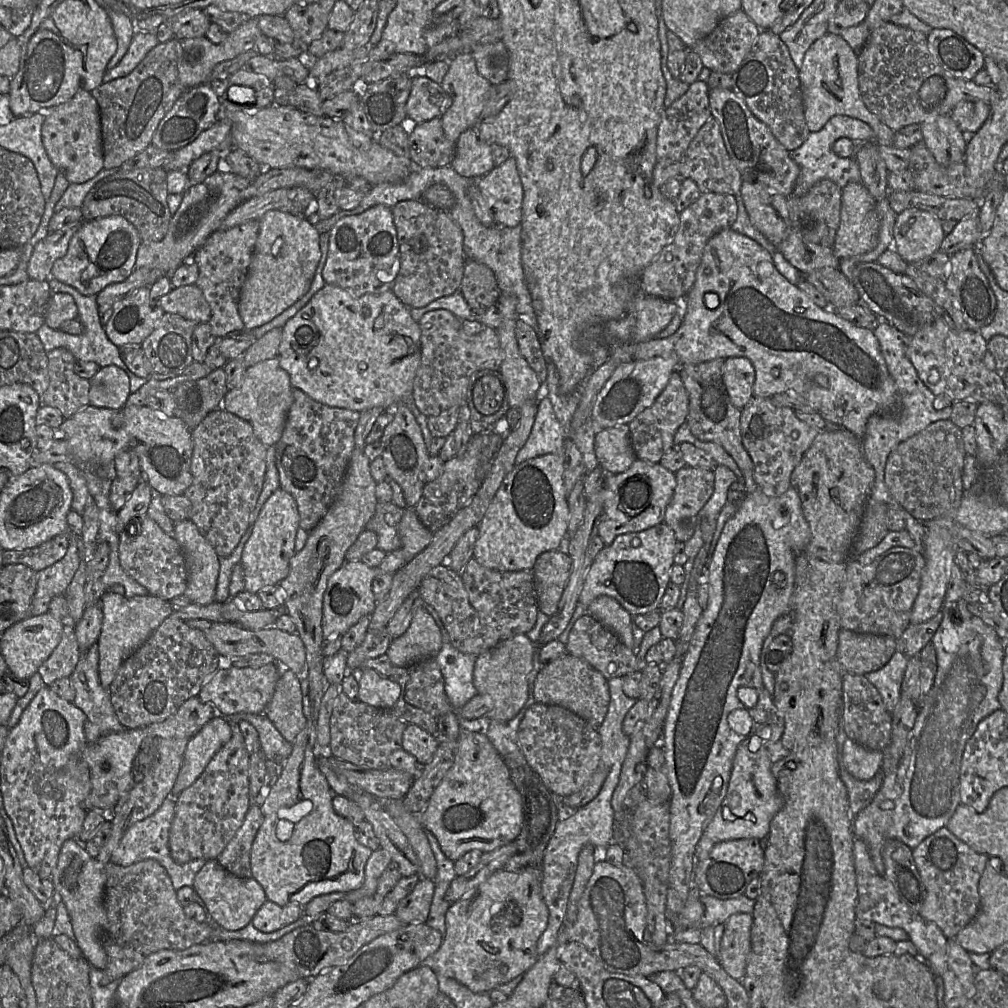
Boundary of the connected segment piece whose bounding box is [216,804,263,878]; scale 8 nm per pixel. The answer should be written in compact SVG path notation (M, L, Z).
M252 804L243 824L216 859L225 870L240 878L252 877L251 849L262 822L260 805Z

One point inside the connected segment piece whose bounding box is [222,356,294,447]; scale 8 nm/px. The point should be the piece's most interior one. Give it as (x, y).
(263, 397)

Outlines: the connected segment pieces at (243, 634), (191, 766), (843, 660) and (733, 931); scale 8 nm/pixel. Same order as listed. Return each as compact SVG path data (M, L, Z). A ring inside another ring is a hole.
M213 623L209 629L203 632L207 640L224 658L231 660L249 654L269 654L277 662L282 662L288 666L297 677L305 669L306 649L297 632L291 634L277 627L251 631L231 623Z
M220 714L205 724L188 742L170 797L177 798L203 773L213 756L231 739L230 724Z
M841 629L836 656L844 673L865 675L885 666L896 650L893 637Z
M748 913L731 915L724 923L720 942L719 963L734 979L742 981L751 951L753 917Z

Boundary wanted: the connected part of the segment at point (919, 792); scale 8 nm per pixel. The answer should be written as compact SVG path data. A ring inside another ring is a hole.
M961 599L943 606L942 621L931 642L937 656L934 685L918 708L914 726L897 767L888 775L884 775L872 801L853 820L854 836L866 843L873 864L882 876L882 847L886 840L900 840L913 850L927 836L947 825L961 803L960 767L965 744L974 734L978 724L1001 708L999 693L1003 685L1002 665L1006 642L991 626L969 612L966 601Z

